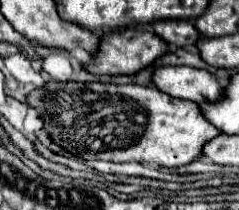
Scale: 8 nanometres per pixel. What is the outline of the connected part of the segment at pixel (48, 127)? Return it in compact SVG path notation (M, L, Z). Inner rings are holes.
M47 81L41 87L27 93L25 103L39 111L43 119L43 129L51 135L51 141L69 151L71 155L83 159L103 159L115 163L127 161L147 161L161 167L187 165L201 157L203 145L219 135L219 131L203 119L197 103L185 99L173 99L159 93L155 87L141 85L113 85L113 83L79 83L79 81Z

